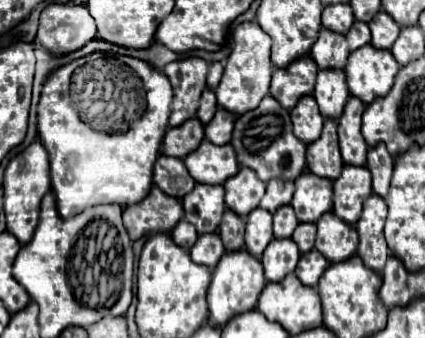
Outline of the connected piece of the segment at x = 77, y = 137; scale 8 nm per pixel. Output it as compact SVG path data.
M96 53L55 69L43 85L37 105L37 129L41 143L49 153L51 185L57 199L57 211L63 219L101 203L117 203L123 207L135 205L151 189L153 165L159 155L159 147L167 131L167 119L171 113L173 87L167 75L149 67L145 61L130 56L119 56L118 59L141 77L146 91L145 115L143 113L133 120L127 133L97 133L79 119L79 113L71 105L69 77L80 65L96 60Z

